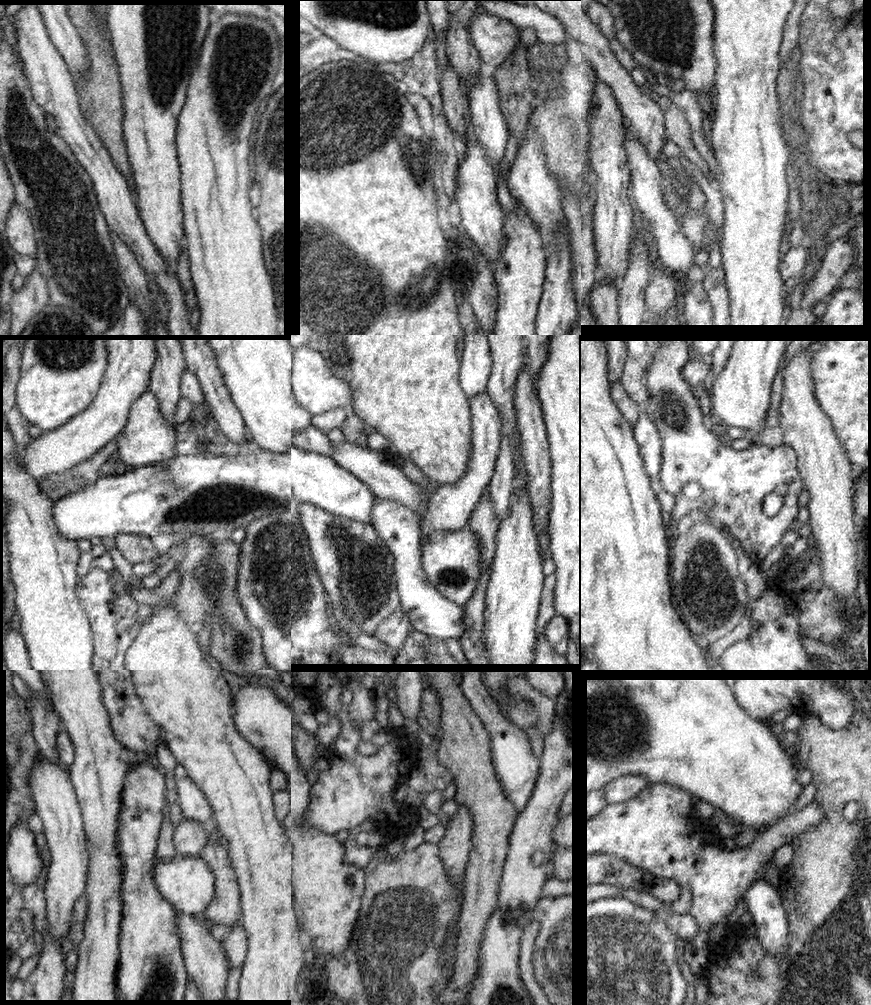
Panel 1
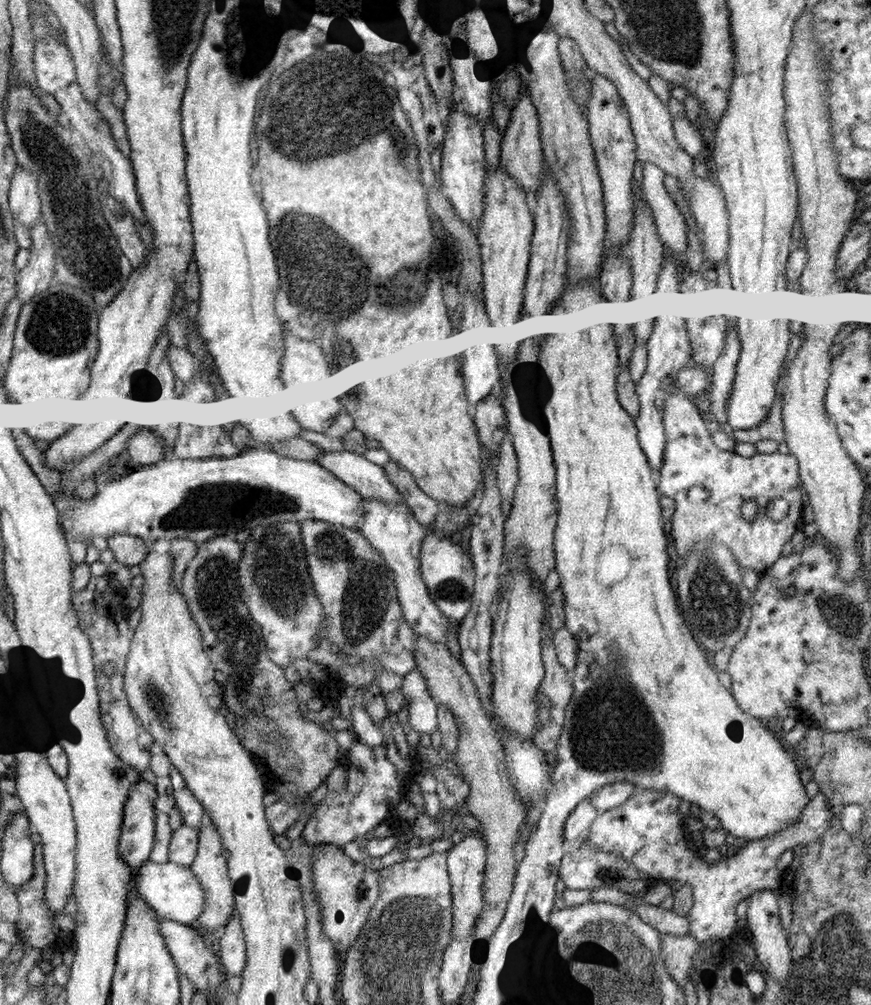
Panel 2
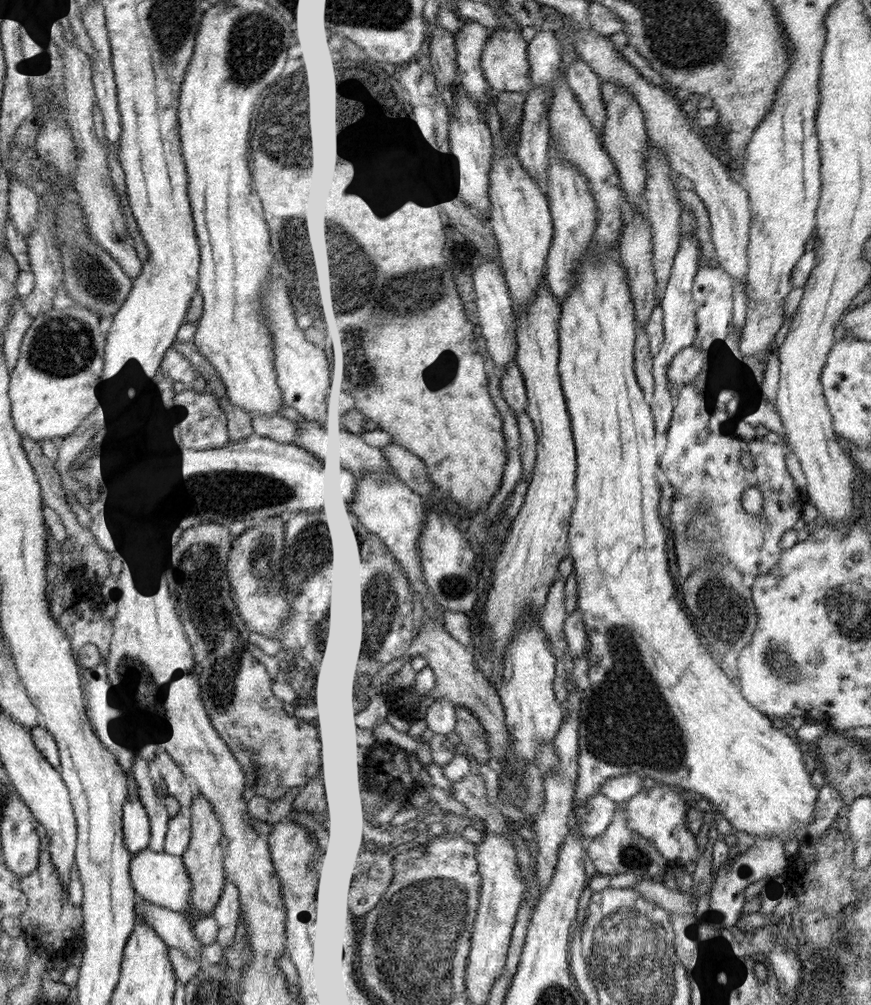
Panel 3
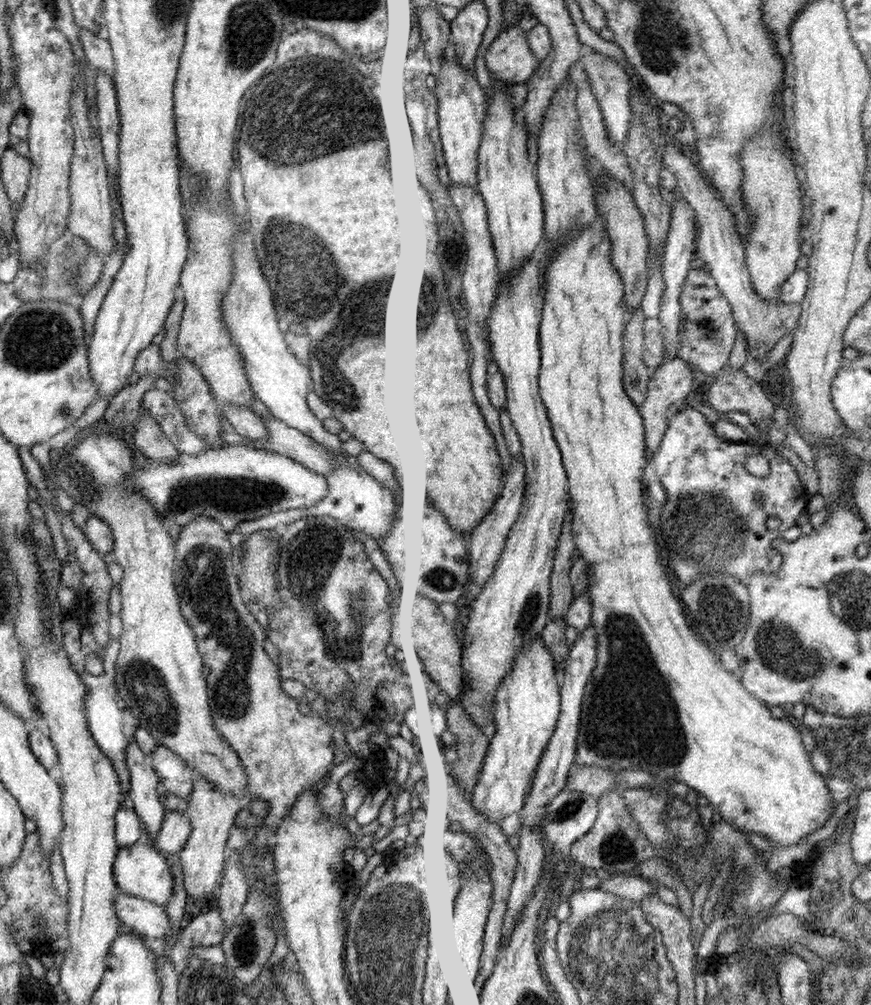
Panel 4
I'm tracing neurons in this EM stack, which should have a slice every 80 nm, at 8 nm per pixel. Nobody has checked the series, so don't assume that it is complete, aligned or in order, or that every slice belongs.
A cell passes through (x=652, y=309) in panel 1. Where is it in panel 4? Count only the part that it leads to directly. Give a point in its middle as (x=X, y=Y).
(x=716, y=513)

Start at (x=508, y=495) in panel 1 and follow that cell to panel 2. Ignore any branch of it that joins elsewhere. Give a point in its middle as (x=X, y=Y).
(x=506, y=465)

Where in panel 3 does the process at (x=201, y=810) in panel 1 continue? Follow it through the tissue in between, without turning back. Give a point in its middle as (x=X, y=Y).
(x=177, y=786)

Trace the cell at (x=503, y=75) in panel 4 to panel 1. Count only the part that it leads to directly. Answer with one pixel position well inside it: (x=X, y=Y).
(x=495, y=40)

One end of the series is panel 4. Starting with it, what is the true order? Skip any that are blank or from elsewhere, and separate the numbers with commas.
4, 3, 2, 1

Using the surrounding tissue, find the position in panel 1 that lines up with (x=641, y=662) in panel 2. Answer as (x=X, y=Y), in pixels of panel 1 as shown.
(x=636, y=656)

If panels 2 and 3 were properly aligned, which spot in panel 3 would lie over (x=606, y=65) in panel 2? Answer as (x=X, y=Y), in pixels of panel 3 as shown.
(x=621, y=79)

